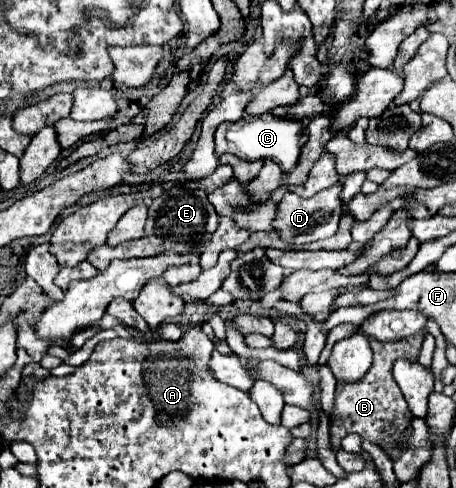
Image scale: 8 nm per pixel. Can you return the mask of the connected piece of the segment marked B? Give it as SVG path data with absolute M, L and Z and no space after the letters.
M411 336L411 340L395 340L391 344L379 344L379 340L371 340L373 350L373 364L363 376L363 380L351 384L339 384L335 388L335 406L331 410L331 448L333 452L341 450L341 440L355 432L369 440L371 444L379 446L391 460L395 460L395 452L403 448L407 442L407 432L411 432L411 412L409 406L391 374L393 362L399 358L417 362L419 350L425 336Z

